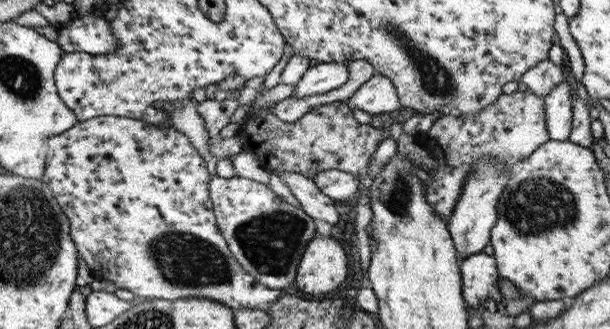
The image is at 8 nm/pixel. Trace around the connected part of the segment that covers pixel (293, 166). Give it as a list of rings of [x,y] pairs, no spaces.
[[[341,101],[319,105],[313,111],[303,115],[302,119],[291,124],[277,120],[272,115],[273,108],[275,108],[275,105],[267,107],[267,109],[261,109],[261,113],[257,113],[258,115],[245,117],[241,123],[241,131],[237,134],[239,142],[243,146],[243,151],[253,152],[259,164],[269,173],[273,170],[291,170],[301,173],[307,176],[307,178],[315,179],[315,174],[321,171],[339,168],[339,171],[346,171],[355,176],[359,175],[359,173],[361,175],[369,175],[369,161],[373,153],[377,151],[384,139],[390,138],[389,131],[382,130],[379,123],[360,125],[354,119],[351,109]]]

